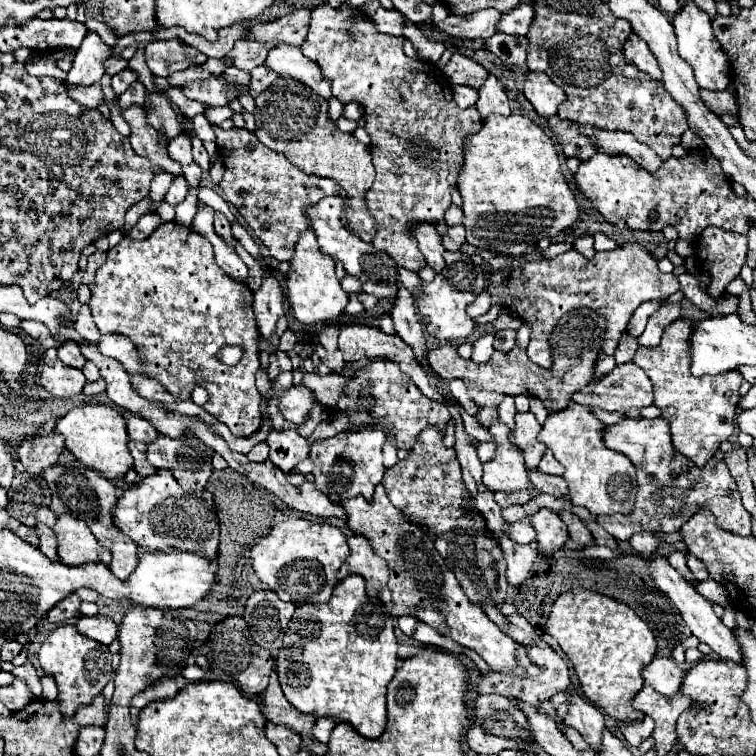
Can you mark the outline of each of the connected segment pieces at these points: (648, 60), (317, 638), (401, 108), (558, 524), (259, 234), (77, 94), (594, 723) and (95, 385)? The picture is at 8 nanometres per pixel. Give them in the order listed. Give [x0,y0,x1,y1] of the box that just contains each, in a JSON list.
[[624,34,662,80],[276,574,398,738],[302,4,482,272],[530,508,568,554],[212,126,340,260],[68,84,104,110],[564,694,604,752],[83,378,106,396]]

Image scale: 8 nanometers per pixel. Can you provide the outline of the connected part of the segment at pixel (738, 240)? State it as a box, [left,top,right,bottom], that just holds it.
[694,226,746,300]

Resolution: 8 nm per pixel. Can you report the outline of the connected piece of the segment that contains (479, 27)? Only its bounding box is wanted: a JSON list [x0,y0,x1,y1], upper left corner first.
[434,8,500,38]

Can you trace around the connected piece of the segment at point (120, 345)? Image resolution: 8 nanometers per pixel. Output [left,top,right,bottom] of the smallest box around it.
[98,334,146,376]

